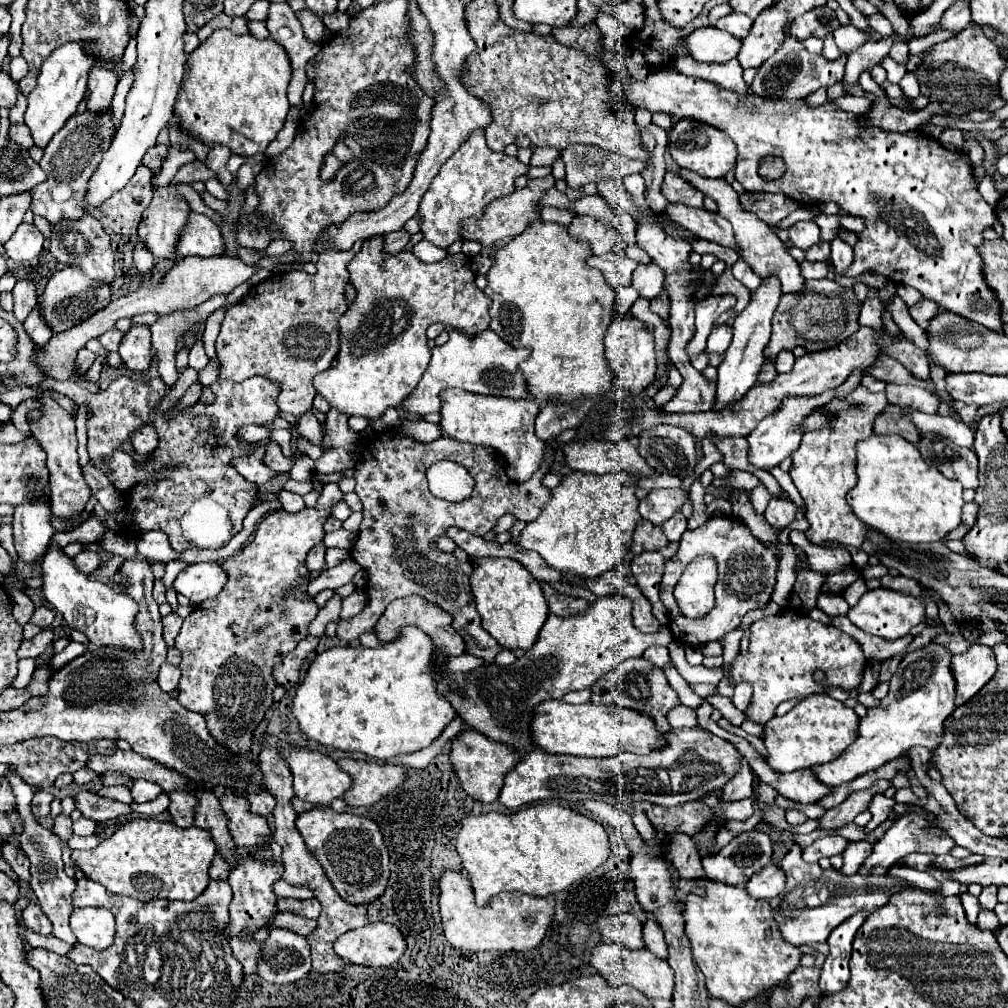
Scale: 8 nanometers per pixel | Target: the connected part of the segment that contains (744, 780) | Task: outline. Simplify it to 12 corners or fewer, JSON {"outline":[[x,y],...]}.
{"outline":[[744,767],[724,785],[722,799],[736,801],[752,795],[752,771]]}

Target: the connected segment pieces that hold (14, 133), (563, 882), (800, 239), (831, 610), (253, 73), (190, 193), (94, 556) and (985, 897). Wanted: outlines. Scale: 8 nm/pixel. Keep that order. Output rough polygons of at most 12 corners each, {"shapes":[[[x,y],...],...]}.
{"shapes":[[[12,125],[10,139],[30,149],[32,135],[26,125]],[[562,805],[468,815],[456,849],[478,907],[550,897],[610,857]],[[796,223],[788,227],[792,245],[808,249],[820,241],[820,227]],[[820,593],[816,605],[826,615],[848,613],[838,593]],[[218,29],[188,55],[182,133],[236,155],[284,127],[290,59]],[[178,185],[178,195],[188,201],[191,211],[214,222],[221,216],[207,207],[189,185]],[[90,549],[74,557],[76,567],[94,573],[102,565],[100,555]],[[984,887],[980,907],[994,909],[998,903],[998,887]]]}

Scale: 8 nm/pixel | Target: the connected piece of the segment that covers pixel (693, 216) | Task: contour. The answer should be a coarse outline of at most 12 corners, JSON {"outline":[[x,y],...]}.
{"outline":[[668,203],[668,219],[700,239],[736,249],[728,219]]}

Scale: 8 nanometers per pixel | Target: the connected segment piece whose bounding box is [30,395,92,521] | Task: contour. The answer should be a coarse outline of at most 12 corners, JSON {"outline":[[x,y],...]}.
{"outline":[[46,395],[30,423],[48,455],[50,505],[80,517],[92,497],[68,411]]}

